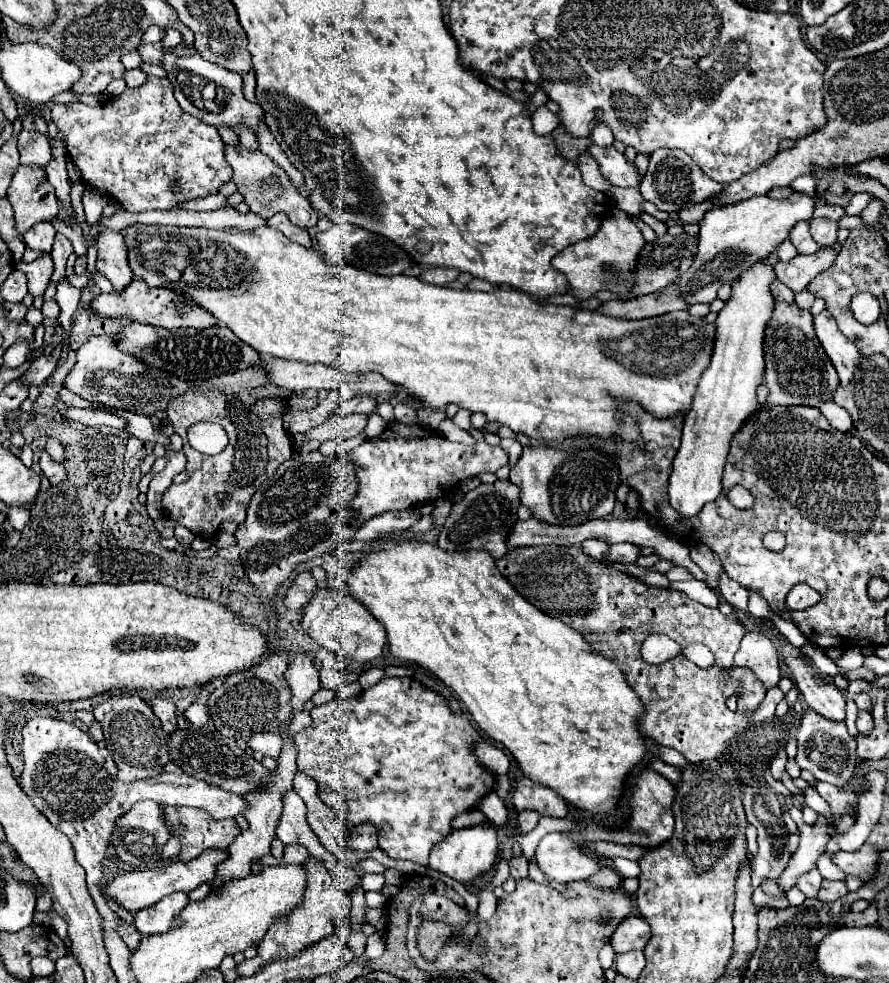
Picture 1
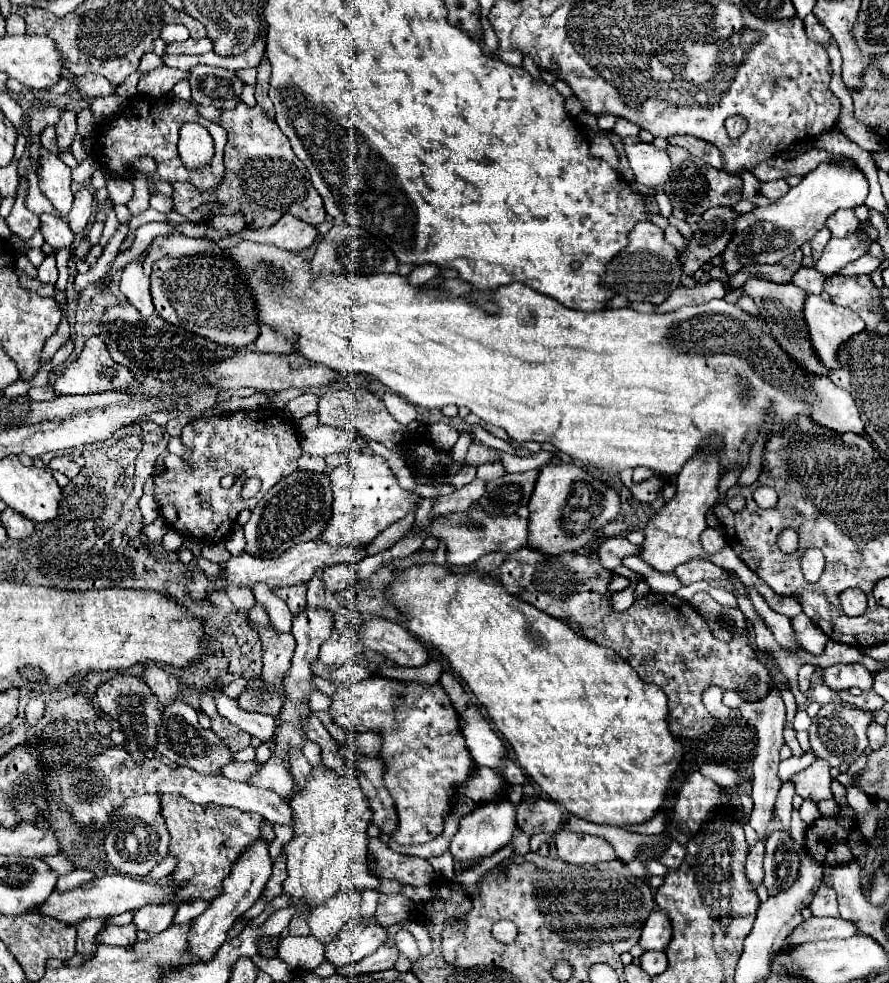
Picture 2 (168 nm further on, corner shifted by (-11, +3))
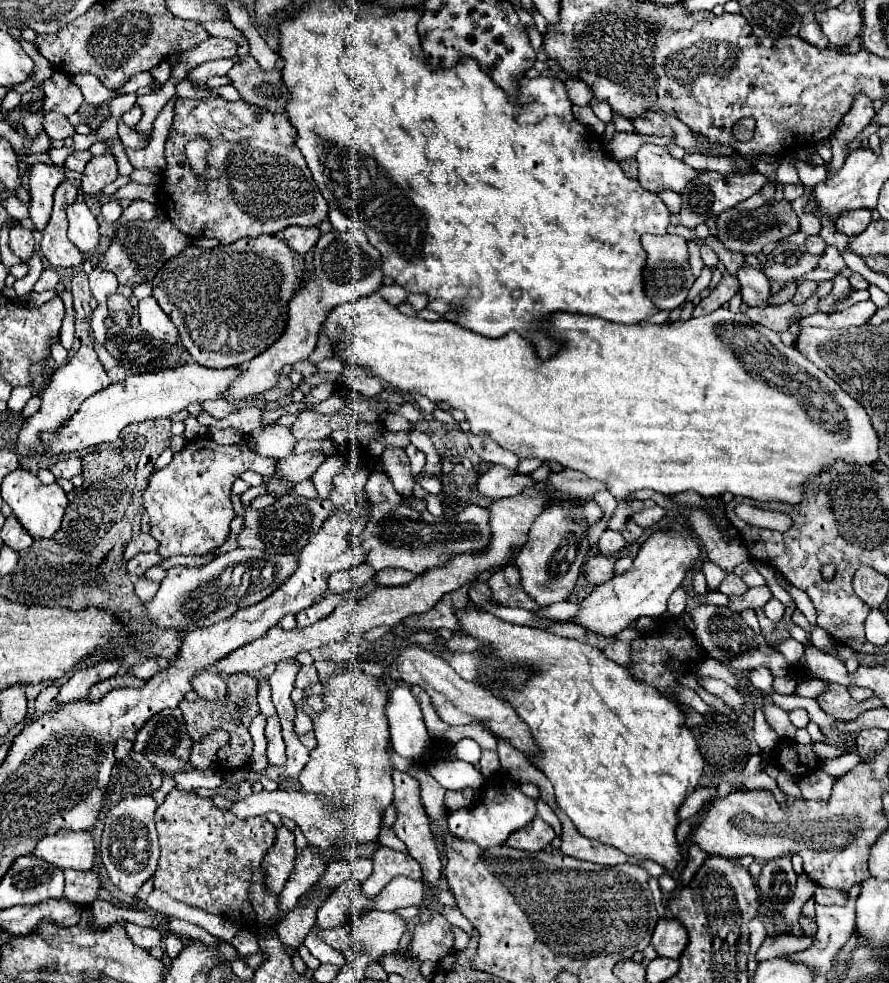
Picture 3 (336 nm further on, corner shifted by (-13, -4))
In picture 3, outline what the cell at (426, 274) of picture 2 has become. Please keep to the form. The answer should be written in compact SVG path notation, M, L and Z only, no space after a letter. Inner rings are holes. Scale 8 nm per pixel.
M393 284L393 286L383 286L383 288L379 290L379 294L381 294L387 302L393 302L395 306L401 304L401 302L405 302L405 298L409 296L409 292L407 292L403 286L397 286L397 284Z

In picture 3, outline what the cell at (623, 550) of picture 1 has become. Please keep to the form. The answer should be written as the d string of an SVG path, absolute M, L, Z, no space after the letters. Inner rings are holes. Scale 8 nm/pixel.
M597 554L597 556L589 558L587 564L585 564L585 580L591 586L597 586L601 582L607 582L615 574L613 572L613 566L615 566L615 556Z

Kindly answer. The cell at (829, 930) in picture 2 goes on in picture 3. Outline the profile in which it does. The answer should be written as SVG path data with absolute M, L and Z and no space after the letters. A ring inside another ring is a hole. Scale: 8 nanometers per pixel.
M771 934L763 940L761 948L757 950L757 960L767 960L773 956L797 954L807 950L815 942L815 936L795 936L795 934Z

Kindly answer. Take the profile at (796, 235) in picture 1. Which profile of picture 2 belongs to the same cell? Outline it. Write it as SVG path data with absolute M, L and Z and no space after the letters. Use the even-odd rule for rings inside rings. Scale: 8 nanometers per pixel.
M823 227L813 239L811 239L811 247L813 247L813 259L819 259L819 255L823 253L827 241L831 239L831 231L827 227Z

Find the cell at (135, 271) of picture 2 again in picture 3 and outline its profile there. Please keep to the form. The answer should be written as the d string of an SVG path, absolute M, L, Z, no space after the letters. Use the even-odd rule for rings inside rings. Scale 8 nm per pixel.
M153 296L139 300L139 324L153 338L159 338L159 340L165 340L165 342L179 342L177 328L171 324L171 320L159 308L159 304Z

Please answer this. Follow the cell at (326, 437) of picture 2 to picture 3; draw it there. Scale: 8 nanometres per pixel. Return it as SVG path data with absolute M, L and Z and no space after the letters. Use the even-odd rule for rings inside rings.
M311 450L305 454L291 454L283 460L277 462L277 472L281 478L291 480L291 482L301 482L313 476L313 472L319 468L319 464L329 458L323 450Z

